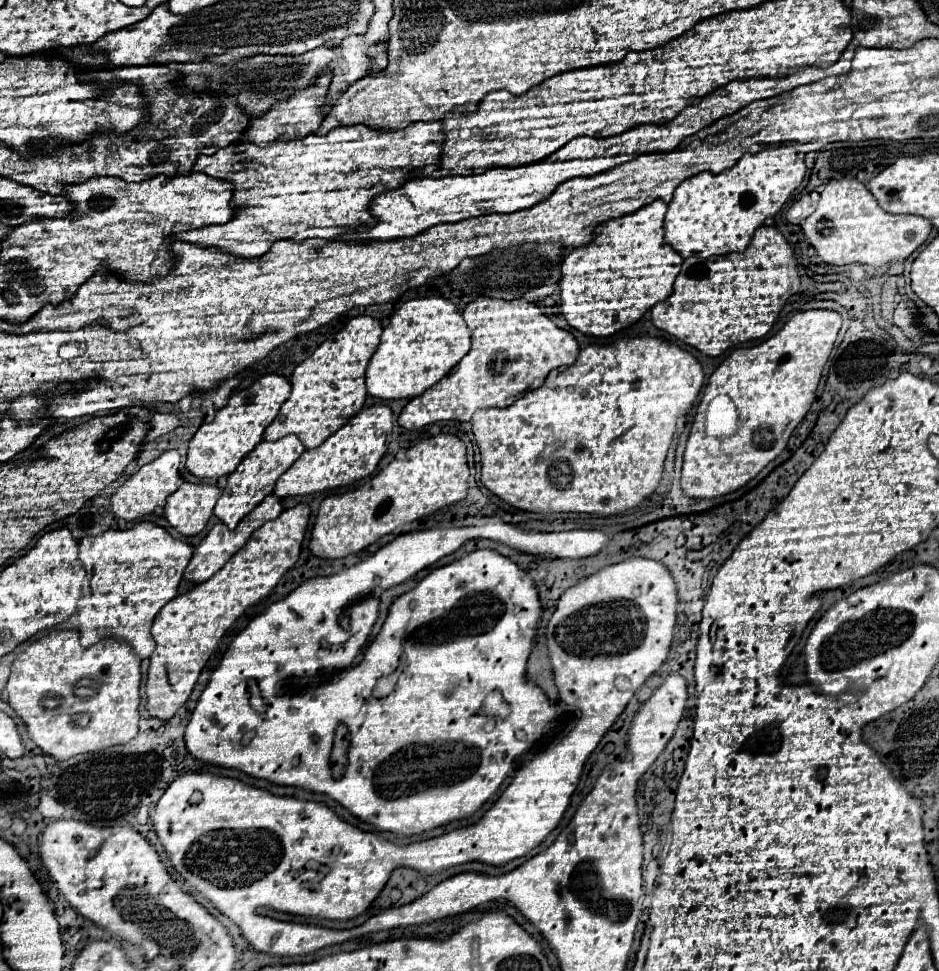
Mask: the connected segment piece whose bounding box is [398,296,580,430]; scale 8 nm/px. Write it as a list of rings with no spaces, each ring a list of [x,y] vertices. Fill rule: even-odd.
[[[480,296],[464,308],[462,316],[472,332],[470,352],[448,376],[404,406],[398,416],[402,428],[418,430],[440,420],[466,422],[478,408],[506,408],[530,388],[540,388],[550,370],[570,366],[578,358],[580,348],[576,338],[560,330],[528,300],[506,302]]]

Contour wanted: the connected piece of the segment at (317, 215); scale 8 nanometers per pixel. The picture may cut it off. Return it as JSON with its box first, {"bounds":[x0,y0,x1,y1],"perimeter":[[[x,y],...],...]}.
{"bounds":[174,122,446,258],"perimeter":[[[416,122],[416,124],[410,124],[408,128],[400,130],[400,132],[372,132],[372,129],[364,125],[354,126],[340,126],[340,128],[334,128],[330,130],[330,134],[326,136],[308,136],[304,140],[292,140],[292,142],[272,142],[268,146],[256,146],[256,144],[248,144],[244,152],[234,152],[236,144],[232,144],[232,148],[224,148],[220,152],[216,152],[216,156],[200,156],[200,160],[196,162],[196,168],[194,172],[204,172],[208,176],[214,176],[214,178],[224,178],[228,182],[234,184],[236,188],[236,196],[232,200],[236,200],[236,216],[224,224],[224,226],[206,226],[202,230],[190,230],[190,232],[182,232],[182,234],[176,234],[174,238],[176,240],[186,240],[186,242],[192,242],[192,244],[200,244],[200,246],[216,246],[220,248],[222,252],[230,252],[230,254],[236,254],[236,256],[244,256],[244,258],[258,258],[262,254],[268,252],[268,248],[278,242],[278,240],[296,240],[296,242],[302,242],[302,240],[308,240],[308,238],[338,238],[340,234],[344,232],[354,232],[358,228],[372,228],[376,224],[376,218],[372,216],[370,212],[370,202],[382,194],[382,192],[388,192],[388,190],[396,190],[400,188],[404,182],[408,182],[416,170],[422,172],[422,168],[426,164],[440,164],[440,154],[442,154],[442,144],[444,144],[446,136],[444,136],[444,126],[442,122]]]}

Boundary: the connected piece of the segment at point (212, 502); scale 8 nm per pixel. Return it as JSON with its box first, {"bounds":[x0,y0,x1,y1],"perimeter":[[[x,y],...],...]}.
{"bounds":[164,482,222,536],"perimeter":[[[184,482],[174,494],[168,496],[164,518],[184,536],[196,536],[208,524],[212,510],[222,496],[218,486]]]}

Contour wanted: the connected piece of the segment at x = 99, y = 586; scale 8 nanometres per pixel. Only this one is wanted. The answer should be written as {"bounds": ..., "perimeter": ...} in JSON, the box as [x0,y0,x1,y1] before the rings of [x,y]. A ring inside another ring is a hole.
{"bounds":[74,522,192,658],"perimeter":[[[138,522],[128,530],[106,530],[104,534],[96,536],[90,548],[80,552],[80,560],[86,572],[80,588],[80,598],[74,610],[74,613],[78,611],[80,620],[80,644],[84,648],[90,648],[102,638],[114,638],[130,644],[138,658],[150,658],[150,654],[154,652],[154,640],[150,634],[152,622],[156,614],[176,596],[178,584],[190,558],[192,558],[190,544],[172,538],[164,528],[152,522]]]}

